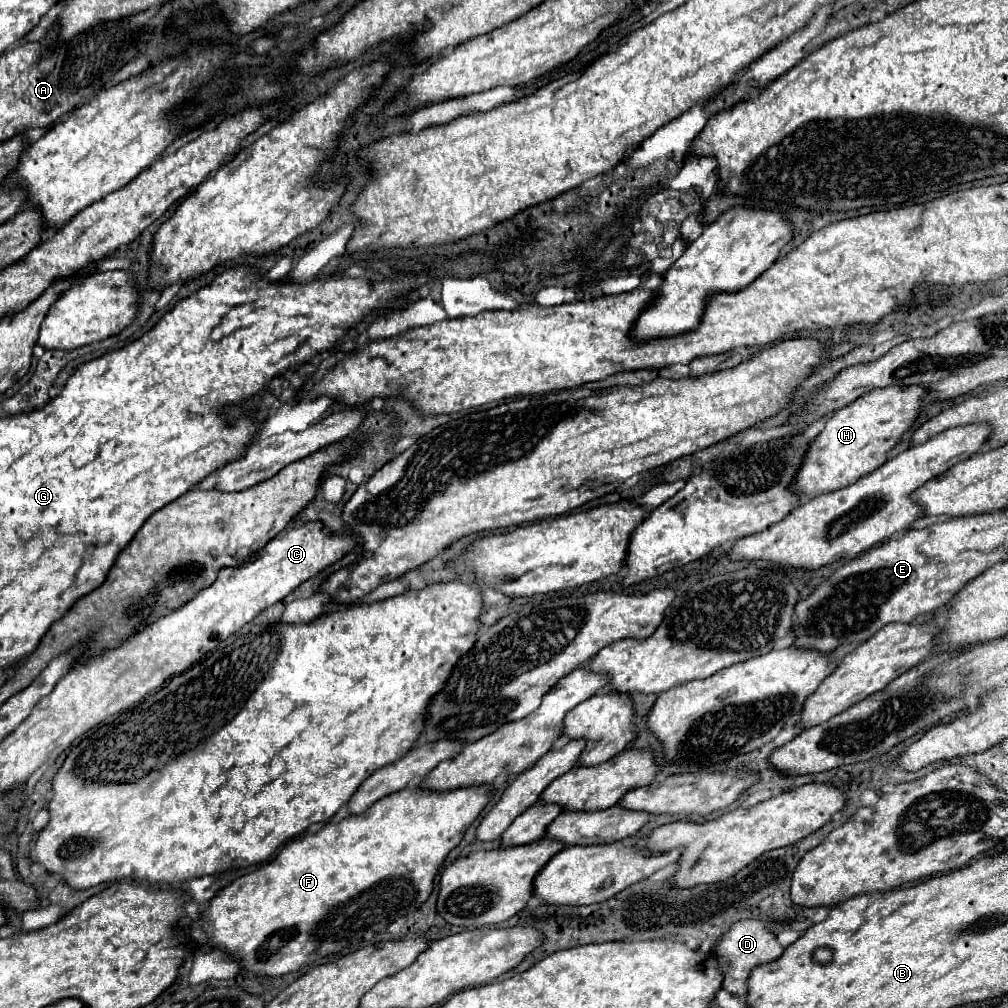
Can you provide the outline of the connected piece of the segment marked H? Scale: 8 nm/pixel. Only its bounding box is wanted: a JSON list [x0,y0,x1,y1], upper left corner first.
[790,385,926,499]

